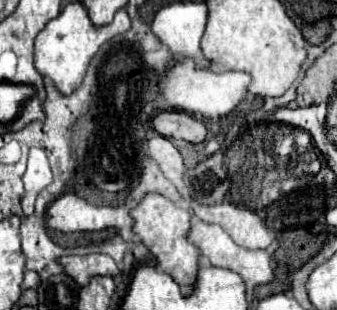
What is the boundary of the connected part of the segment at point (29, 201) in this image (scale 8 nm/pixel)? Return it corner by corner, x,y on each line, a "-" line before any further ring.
30,148
28,168
22,176
22,182
24,182
24,212
30,216
30,212
34,212
36,196
52,182
48,156
42,148

